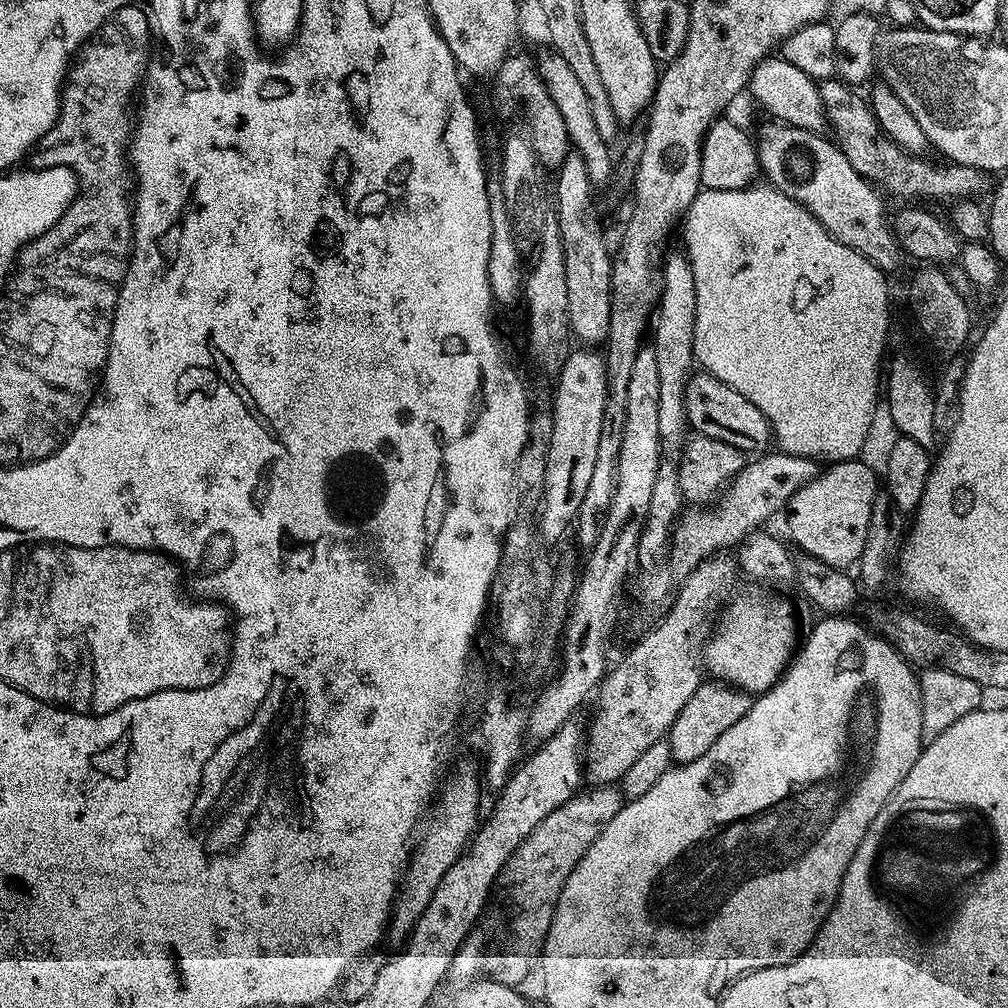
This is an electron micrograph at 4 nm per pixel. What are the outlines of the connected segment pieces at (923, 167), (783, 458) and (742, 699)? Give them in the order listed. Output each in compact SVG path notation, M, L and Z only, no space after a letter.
M839 78L819 81L819 86L828 128L840 152L846 154L850 166L854 166L854 170L858 170L858 174L862 174L862 178L866 178L877 189L883 190L889 197L901 196L904 202L924 202L924 199L955 202L979 197L985 177L978 169L951 162L931 164L924 160L928 158L923 155L902 150L881 132L867 99L863 95L859 96L855 87Z
M779 450L757 455L753 460L756 460L753 464L752 461L745 463L743 470L733 478L732 483L723 489L719 503L715 506L689 507L677 519L670 541L670 560L671 563L672 560L676 563L677 577L687 576L710 556L735 549L745 536L767 525L764 523L775 512L783 513L792 495L802 490L806 482L814 479L818 471L817 461L813 457L795 456Z
M701 682L698 690L682 706L678 718L674 718L674 726L670 726L666 742L670 746L670 754L676 764L689 764L694 762L694 758L702 758L734 722L746 718L746 710L750 710L753 697L749 693L742 691L741 688L734 688L731 684L723 682Z

